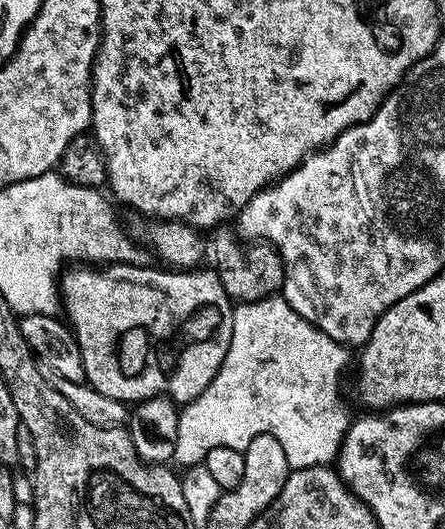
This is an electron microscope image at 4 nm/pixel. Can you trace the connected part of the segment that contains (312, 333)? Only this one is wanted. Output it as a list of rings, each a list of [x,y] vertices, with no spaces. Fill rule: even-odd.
[[[281,295],[265,297],[259,301],[243,301],[234,305],[234,318],[232,319],[232,343],[228,347],[228,355],[224,355],[224,363],[220,363],[220,371],[204,387],[204,391],[196,400],[188,402],[187,405],[181,406],[178,414],[178,426],[176,427],[176,451],[173,455],[175,462],[179,461],[182,467],[201,465],[206,460],[208,451],[212,447],[236,447],[240,450],[247,450],[255,444],[257,437],[262,437],[267,433],[276,444],[282,448],[282,453],[286,456],[286,461],[290,464],[291,470],[307,469],[313,465],[330,465],[338,456],[338,449],[342,446],[342,441],[346,437],[346,430],[350,428],[352,420],[351,414],[346,414],[346,405],[342,402],[342,372],[346,369],[346,364],[351,364],[352,353],[347,346],[341,345],[334,341],[324,331],[320,331],[308,319],[304,319],[290,304],[286,298]]]

